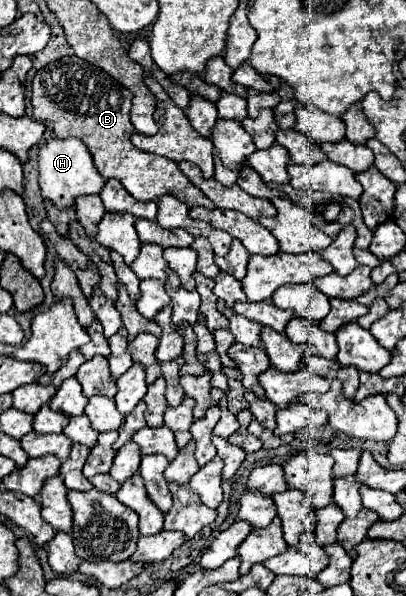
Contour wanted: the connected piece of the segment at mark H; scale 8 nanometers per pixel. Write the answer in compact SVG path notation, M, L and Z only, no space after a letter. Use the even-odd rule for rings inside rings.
M52 138L52 140L48 140L44 146L40 146L38 162L40 162L42 196L46 200L54 202L58 208L72 208L74 200L78 196L100 194L104 184L106 184L106 180L94 168L94 162L92 162L88 148L78 138L66 138L66 140Z

